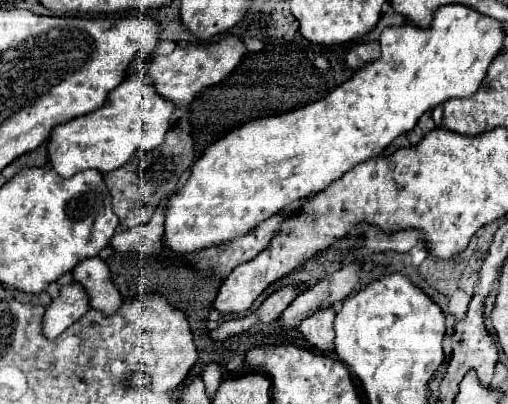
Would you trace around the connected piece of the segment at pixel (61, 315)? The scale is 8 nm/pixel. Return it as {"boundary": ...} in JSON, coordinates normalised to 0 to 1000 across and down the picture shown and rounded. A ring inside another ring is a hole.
{"boundary":[[[154,698],[122,708],[118,733],[102,743],[102,752],[87,772],[83,832],[98,842],[114,837],[134,807],[142,807],[157,782],[165,782],[173,762],[173,728]]]}

